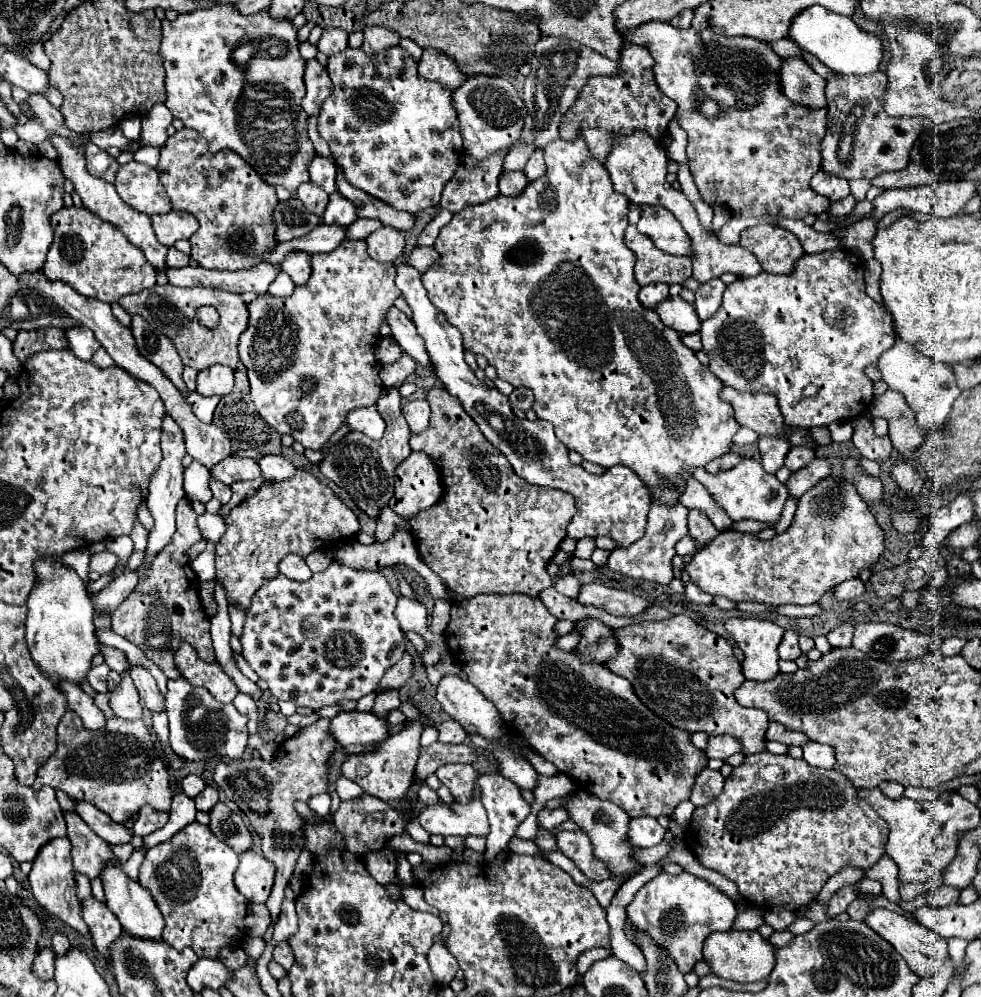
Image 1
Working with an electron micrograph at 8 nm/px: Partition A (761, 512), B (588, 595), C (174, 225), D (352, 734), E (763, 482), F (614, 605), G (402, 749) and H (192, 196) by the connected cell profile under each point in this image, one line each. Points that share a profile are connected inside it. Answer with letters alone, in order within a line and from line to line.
A E
B F
C
D
G
H

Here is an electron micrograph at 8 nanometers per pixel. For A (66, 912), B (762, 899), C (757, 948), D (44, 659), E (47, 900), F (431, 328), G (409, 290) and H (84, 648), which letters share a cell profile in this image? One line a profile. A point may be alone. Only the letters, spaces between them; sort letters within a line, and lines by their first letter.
A E
B
C
D H
F G

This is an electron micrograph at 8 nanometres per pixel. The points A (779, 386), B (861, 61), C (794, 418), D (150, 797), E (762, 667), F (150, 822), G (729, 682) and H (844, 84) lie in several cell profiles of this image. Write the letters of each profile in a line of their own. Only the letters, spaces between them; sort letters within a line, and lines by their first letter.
A C
B
D
E
F
G
H

